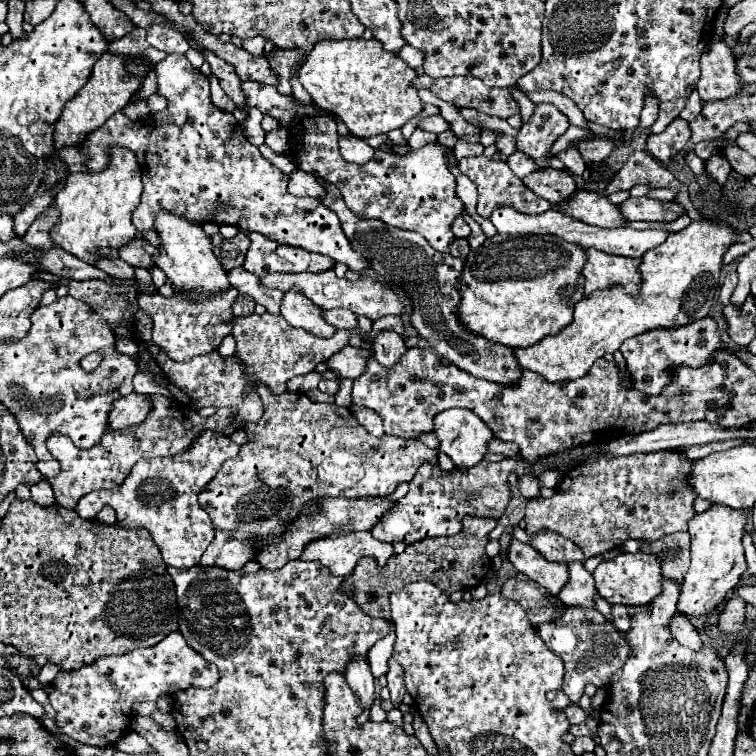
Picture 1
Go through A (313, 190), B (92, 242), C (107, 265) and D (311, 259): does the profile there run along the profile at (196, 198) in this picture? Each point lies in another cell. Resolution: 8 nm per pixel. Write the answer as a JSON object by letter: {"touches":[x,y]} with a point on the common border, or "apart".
{"A":{"touches":[297,195]},"B":{"touches":[140,177]},"C":"apart","D":{"touches":[291,245]}}

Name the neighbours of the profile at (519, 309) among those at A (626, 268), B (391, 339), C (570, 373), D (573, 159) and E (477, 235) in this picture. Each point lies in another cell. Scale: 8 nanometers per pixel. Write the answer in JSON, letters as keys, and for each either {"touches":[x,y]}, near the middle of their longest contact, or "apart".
{"A":{"touches":[583,273]},"B":"apart","C":{"touches":[556,332]},"D":"apart","E":{"touches":[480,246]}}

